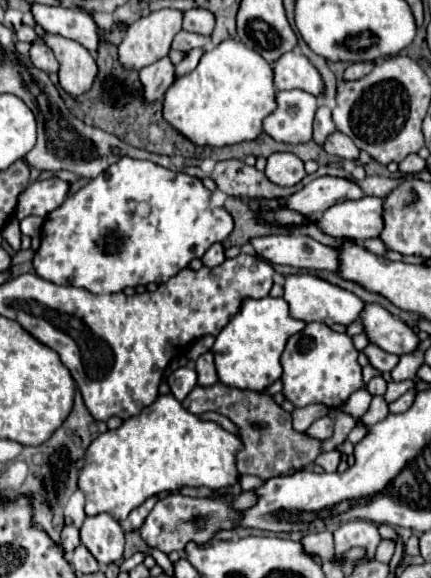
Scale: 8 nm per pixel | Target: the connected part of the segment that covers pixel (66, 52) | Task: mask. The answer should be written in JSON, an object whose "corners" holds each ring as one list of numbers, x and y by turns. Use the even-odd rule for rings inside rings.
{"corners":[[44,35,44,43,54,51,60,63,60,87,70,95,84,95,94,85,98,67,94,57,76,41,60,35]]}

